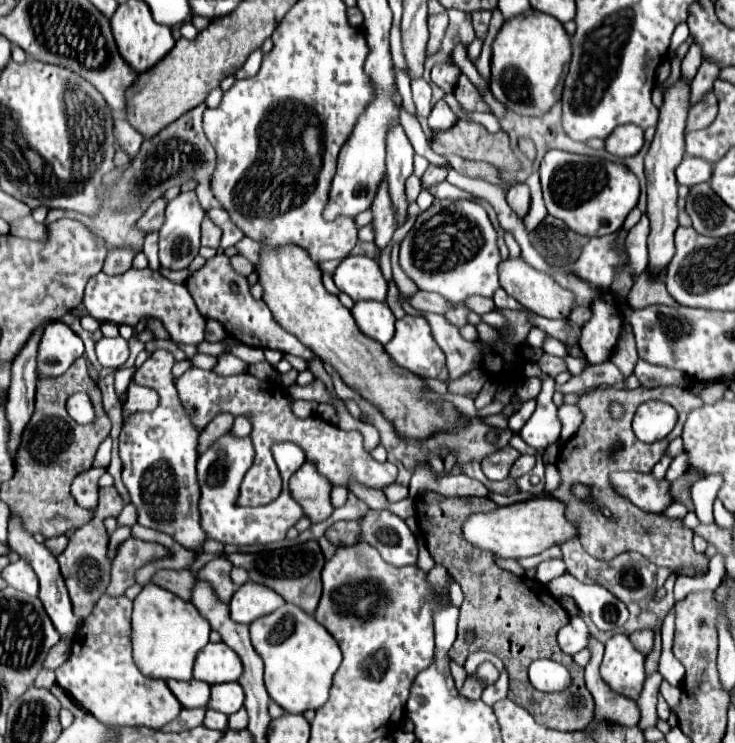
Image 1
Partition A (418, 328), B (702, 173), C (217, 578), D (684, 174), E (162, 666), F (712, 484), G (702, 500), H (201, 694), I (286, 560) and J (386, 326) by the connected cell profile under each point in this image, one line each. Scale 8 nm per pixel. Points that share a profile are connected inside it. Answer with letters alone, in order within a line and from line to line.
A
B D
C
E
F G
H
I
J

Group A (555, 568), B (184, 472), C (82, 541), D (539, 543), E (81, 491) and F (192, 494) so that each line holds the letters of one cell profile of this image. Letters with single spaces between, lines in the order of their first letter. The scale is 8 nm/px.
A
B F
C
D
E

